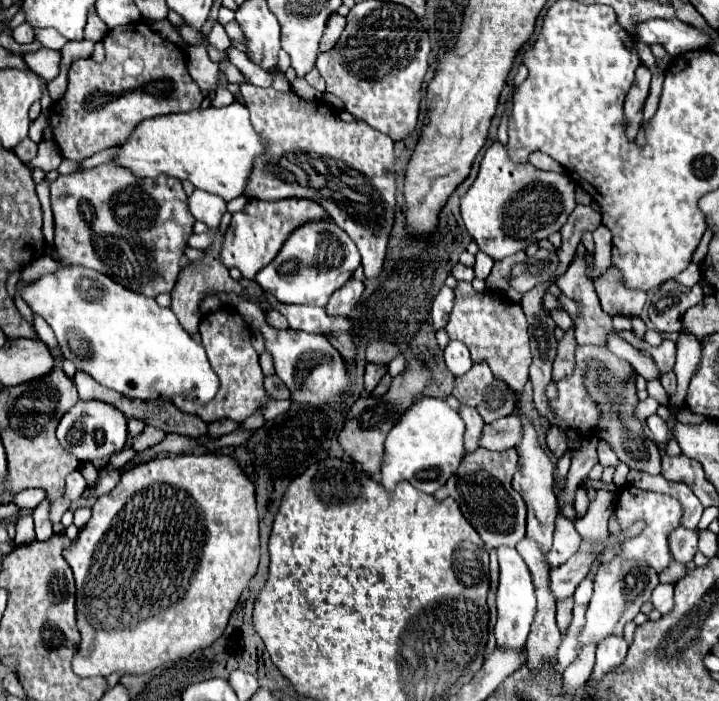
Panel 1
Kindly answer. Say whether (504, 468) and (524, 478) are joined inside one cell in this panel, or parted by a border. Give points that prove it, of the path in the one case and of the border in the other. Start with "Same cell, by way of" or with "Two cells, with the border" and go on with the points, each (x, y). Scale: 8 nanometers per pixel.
Two cells, with the border (515, 448), (518, 453), (519, 466), (513, 475), (511, 483), (514, 490), (524, 499), (527, 506), (526, 537)

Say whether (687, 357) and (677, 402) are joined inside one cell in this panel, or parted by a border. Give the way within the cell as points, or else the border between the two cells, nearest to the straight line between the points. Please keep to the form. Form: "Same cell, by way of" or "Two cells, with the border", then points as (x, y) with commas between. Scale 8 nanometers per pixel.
Same cell, by way of (683, 380)

